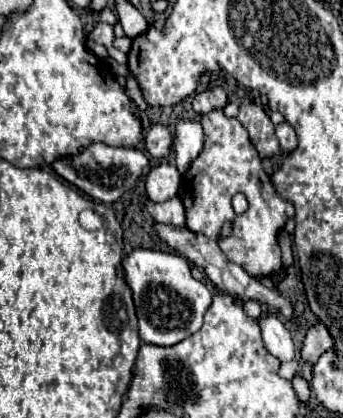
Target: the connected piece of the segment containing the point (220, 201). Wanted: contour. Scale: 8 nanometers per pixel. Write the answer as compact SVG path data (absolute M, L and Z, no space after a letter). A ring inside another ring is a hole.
M213 109L201 117L201 125L205 131L205 147L183 173L179 189L179 199L185 207L187 229L219 241L227 259L241 265L249 275L265 277L281 269L277 233L283 229L285 221L295 215L295 209L291 201L277 195L269 175L261 167L259 153L255 153L247 131L237 119L227 117L221 109ZM237 193L243 193L249 201L249 209L241 215L237 215L231 207L231 199ZM227 221L233 221L235 229L231 237L221 241L219 229Z

